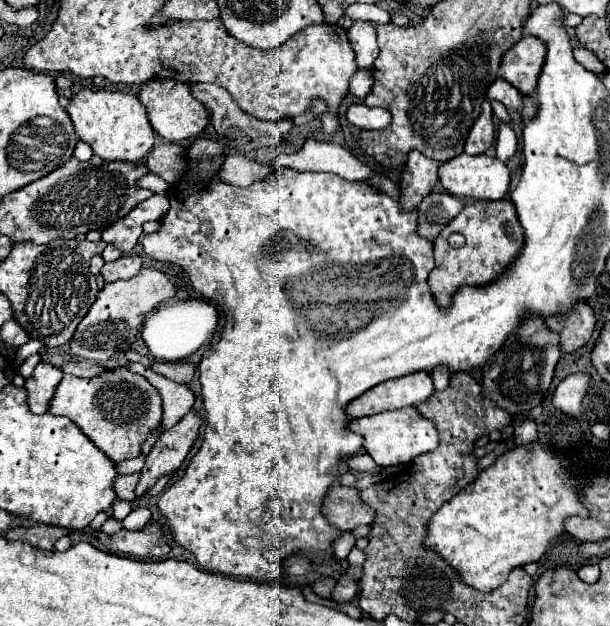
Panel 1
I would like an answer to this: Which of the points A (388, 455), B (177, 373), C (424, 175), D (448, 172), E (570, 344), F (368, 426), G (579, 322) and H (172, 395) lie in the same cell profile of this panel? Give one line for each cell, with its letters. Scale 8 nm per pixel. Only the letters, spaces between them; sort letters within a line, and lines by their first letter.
A F
B
C
D
E G
H

